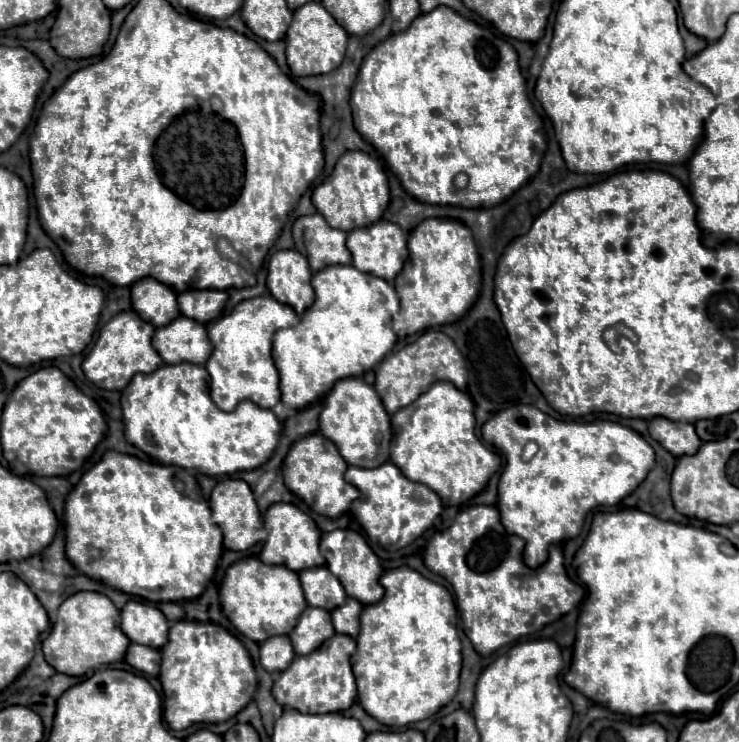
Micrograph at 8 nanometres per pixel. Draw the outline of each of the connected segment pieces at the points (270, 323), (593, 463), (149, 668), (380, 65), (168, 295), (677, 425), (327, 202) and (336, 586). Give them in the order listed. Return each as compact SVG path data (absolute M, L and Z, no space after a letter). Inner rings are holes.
M267 294L243 300L231 314L211 322L209 338L215 350L205 368L211 374L211 398L221 410L231 412L243 400L251 400L263 408L273 408L281 400L279 374L271 358L271 338L277 330L291 328L297 322L299 316L291 306L283 306Z
M517 404L497 412L483 424L481 434L505 461L503 474L499 478L497 510L507 534L515 534L525 540L523 562L529 568L539 568L547 560L547 548L551 544L575 538L581 532L583 520L589 510L597 506L619 504L647 478L647 474L655 466L655 452L647 444L647 440L639 432L625 428L623 424L609 420L595 420L587 424L555 420L529 404Z
M131 644L125 656L127 664L133 666L139 672L145 672L149 676L157 676L159 674L159 662L161 662L161 654L159 650L151 648L151 646L139 646L139 644Z
M439 6L429 14L419 14L415 22L399 34L391 34L387 40L377 44L363 60L363 66L357 76L357 84L353 86L351 94L351 110L353 110L353 126L357 122L357 132L385 158L389 170L399 178L401 186L419 202L427 204L451 204L451 206L463 206L463 208L491 208L499 202L503 202L507 196L511 196L515 190L519 190L531 176L537 174L541 158L545 154L545 138L543 138L543 120L533 110L533 106L526 92L526 83L521 76L519 64L517 64L517 52L515 48L495 36L493 32L477 26L475 22L459 16L455 10L447 6ZM465 172L469 176L469 184L459 190L453 184L453 178Z
M143 278L139 282L135 282L135 286L120 286L129 287L131 294L132 308L145 322L151 322L151 326L159 328L165 326L167 322L173 322L179 316L179 306L177 303L177 294L173 292L169 286L157 282L155 278Z
M653 418L649 420L649 434L677 458L685 454L695 454L701 446L699 436L695 434L695 426L689 422L671 422L667 418Z
M345 152L331 176L323 180L315 190L313 190L313 204L319 214L323 214L329 222L329 226L335 226L339 230L351 232L355 228L365 228L377 222L387 204L389 204L389 186L387 186L387 176L379 164L379 160L371 158L365 152Z
M325 566L303 570L299 572L299 578L301 578L301 586L309 606L331 612L343 606L343 602L347 600L347 594L341 582Z

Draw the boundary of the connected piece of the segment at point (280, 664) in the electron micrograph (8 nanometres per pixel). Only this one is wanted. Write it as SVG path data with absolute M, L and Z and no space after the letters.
M275 636L261 644L261 666L267 672L283 672L293 658L295 652L287 636Z

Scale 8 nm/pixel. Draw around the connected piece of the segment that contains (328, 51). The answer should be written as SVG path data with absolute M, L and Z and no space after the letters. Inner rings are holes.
M307 2L299 10L293 12L293 22L285 36L286 59L291 72L295 76L319 76L327 74L341 66L345 48L347 48L347 32L323 10L319 2Z

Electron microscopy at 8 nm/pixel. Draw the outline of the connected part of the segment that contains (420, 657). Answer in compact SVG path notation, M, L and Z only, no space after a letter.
M401 566L381 576L385 596L375 606L364 606L357 652L351 658L359 704L363 710L385 726L407 726L425 720L453 700L460 684L461 640L457 634L457 610L453 596L441 584L423 578L417 570Z

